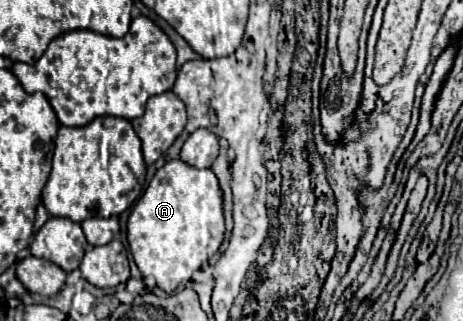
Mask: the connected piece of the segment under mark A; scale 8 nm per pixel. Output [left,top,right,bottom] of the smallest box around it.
[127,159,223,293]

